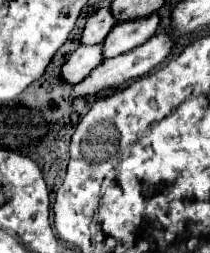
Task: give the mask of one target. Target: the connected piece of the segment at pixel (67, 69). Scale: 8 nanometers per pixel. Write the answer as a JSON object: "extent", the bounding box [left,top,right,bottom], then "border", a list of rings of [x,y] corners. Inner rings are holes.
{"extent":[62,46,106,84],"border":[[[78,46],[68,62],[62,66],[62,78],[70,84],[82,82],[92,70],[96,70],[106,58],[102,58],[102,46]]]}

